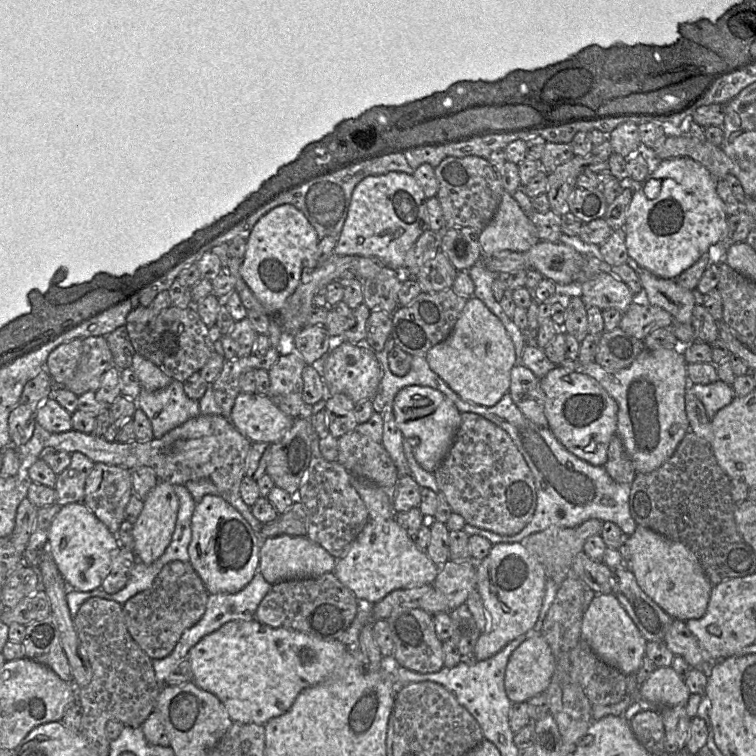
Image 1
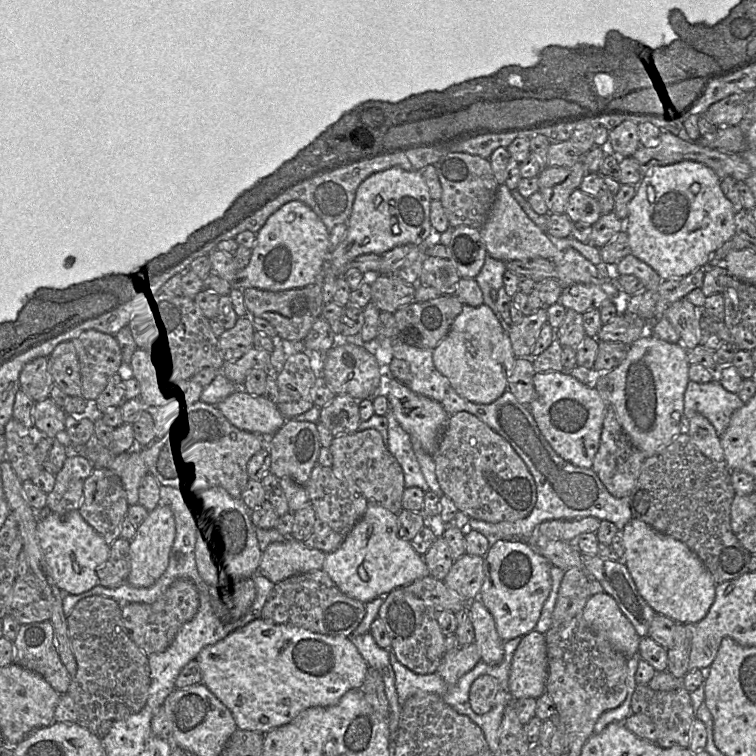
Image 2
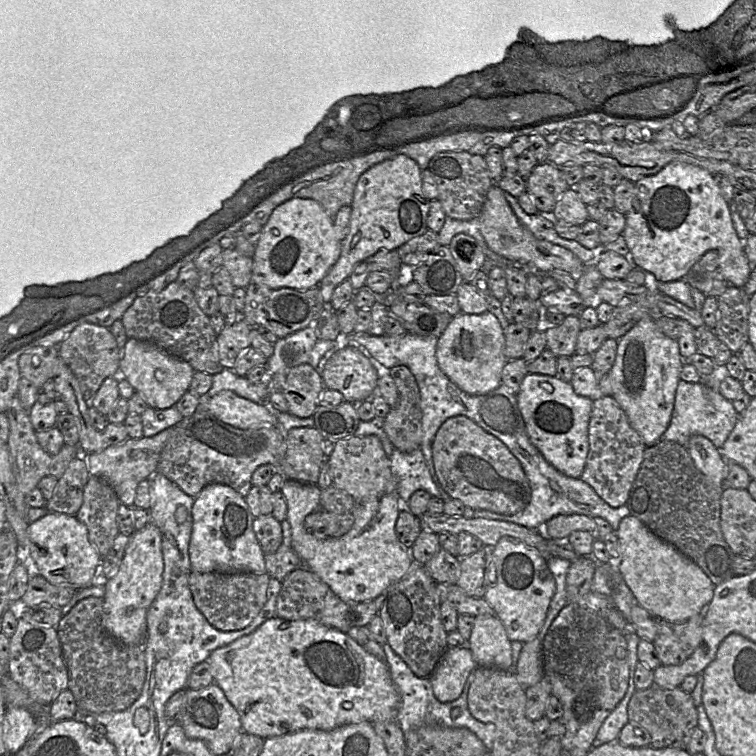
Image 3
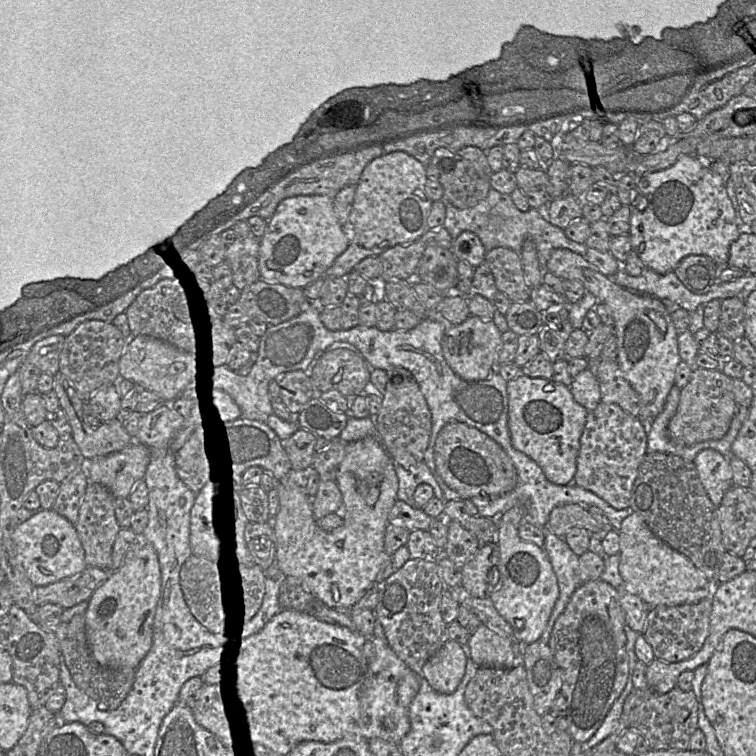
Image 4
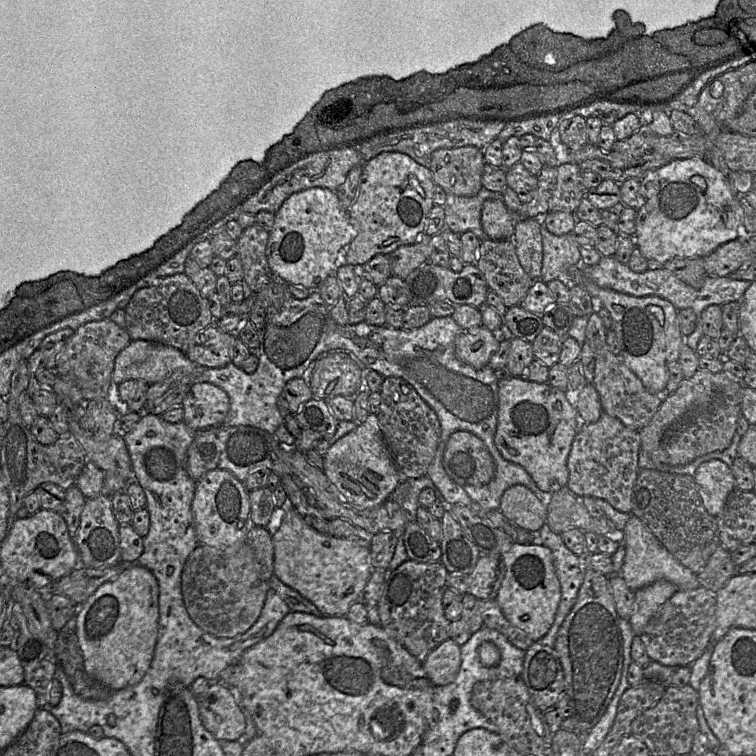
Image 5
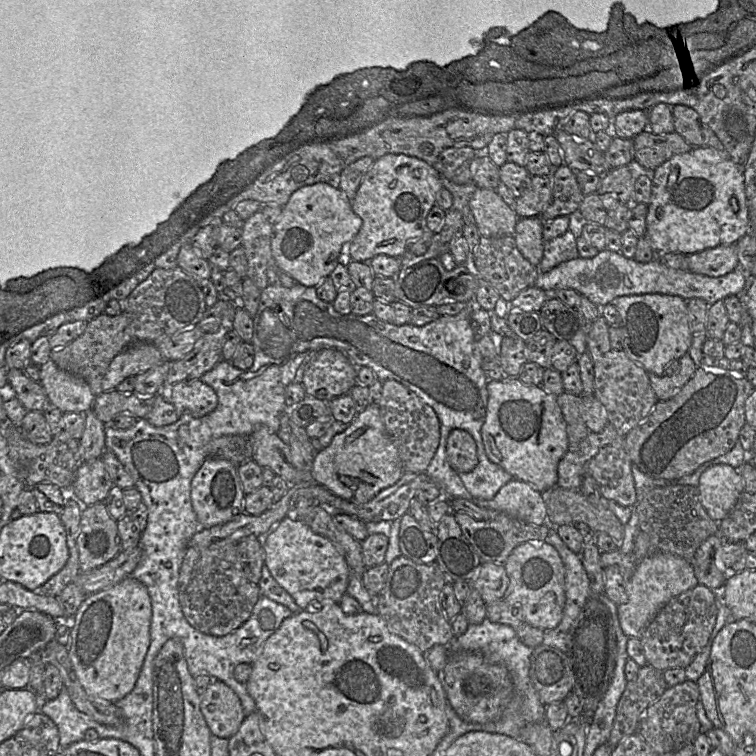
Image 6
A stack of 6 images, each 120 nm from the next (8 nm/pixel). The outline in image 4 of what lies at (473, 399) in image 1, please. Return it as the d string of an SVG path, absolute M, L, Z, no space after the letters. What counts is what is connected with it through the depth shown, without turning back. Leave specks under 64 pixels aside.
M471 315L462 323L447 325L441 340L444 359L452 371L466 381L485 380L497 371L497 356L502 344L502 333L492 321Z

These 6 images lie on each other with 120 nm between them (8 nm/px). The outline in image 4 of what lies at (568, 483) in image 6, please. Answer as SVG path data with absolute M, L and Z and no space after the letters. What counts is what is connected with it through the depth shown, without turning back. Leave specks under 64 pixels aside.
M600 402L587 415L573 484L596 494L616 510L626 509L630 507L631 491L646 454L647 434L640 419L616 404Z

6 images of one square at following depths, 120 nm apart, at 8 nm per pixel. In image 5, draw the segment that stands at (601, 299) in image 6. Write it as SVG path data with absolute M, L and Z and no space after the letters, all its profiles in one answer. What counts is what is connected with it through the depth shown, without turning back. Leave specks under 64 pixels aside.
M602 257L598 264L583 266L584 274L599 287L614 290L635 297L657 296L669 301L677 310L692 309L697 316L710 305L723 306L730 302L741 302L752 282L734 280L730 277L708 277L701 289L694 289L679 280L670 271L660 265L649 262L649 268L642 272L633 272L627 264L622 264L612 257Z

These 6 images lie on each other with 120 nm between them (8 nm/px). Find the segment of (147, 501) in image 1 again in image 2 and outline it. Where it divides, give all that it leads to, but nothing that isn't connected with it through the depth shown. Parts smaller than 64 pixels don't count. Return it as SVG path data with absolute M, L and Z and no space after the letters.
M158 504L155 508L147 510L143 521L136 527L134 537L130 540L130 571L126 582L135 587L149 587L153 585L165 571L173 540L175 529L169 522L169 510Z

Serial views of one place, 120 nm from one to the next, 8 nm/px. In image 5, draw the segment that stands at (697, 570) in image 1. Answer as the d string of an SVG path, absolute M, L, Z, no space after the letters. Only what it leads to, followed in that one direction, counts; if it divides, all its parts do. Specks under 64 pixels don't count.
M632 516L626 523L624 541L626 554L620 576L631 590L639 590L658 580L671 582L679 590L693 590L700 587L697 574L684 567L674 558L646 525L635 516Z

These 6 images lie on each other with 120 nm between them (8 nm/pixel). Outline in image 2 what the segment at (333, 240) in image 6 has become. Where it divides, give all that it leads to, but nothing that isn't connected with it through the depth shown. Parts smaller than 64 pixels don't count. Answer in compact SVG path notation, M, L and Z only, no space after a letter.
M290 201L273 213L257 233L249 264L230 282L232 289L257 288L283 291L303 288L315 280L329 260L330 231L314 211L301 201Z

